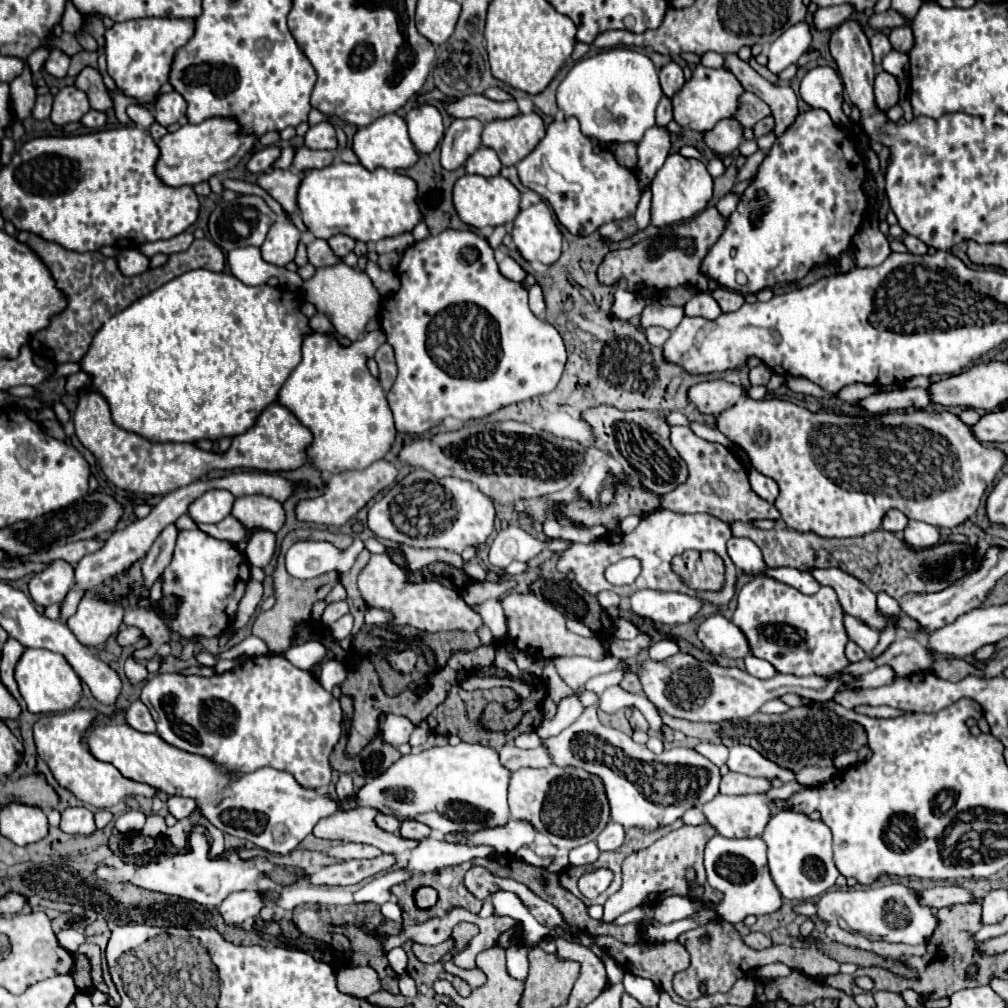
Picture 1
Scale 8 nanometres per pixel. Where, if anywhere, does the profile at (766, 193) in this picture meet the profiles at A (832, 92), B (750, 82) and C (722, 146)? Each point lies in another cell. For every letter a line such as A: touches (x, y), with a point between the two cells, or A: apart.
A: touches (831, 118)
B: touches (789, 125)
C: apart

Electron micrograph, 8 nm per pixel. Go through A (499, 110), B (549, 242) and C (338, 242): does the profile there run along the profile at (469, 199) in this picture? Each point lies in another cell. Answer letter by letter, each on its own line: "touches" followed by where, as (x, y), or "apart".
A: apart
B: touches (514, 218)
C: apart

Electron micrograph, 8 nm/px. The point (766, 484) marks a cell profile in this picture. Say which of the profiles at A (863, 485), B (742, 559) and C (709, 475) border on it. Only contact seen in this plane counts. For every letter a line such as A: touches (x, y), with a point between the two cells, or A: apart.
A: touches (769, 478)
B: apart
C: touches (754, 490)

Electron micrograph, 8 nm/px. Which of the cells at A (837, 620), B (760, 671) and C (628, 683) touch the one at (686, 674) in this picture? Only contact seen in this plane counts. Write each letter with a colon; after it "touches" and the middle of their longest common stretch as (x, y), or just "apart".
A: touches (808, 675)
B: touches (757, 677)
C: touches (640, 682)

